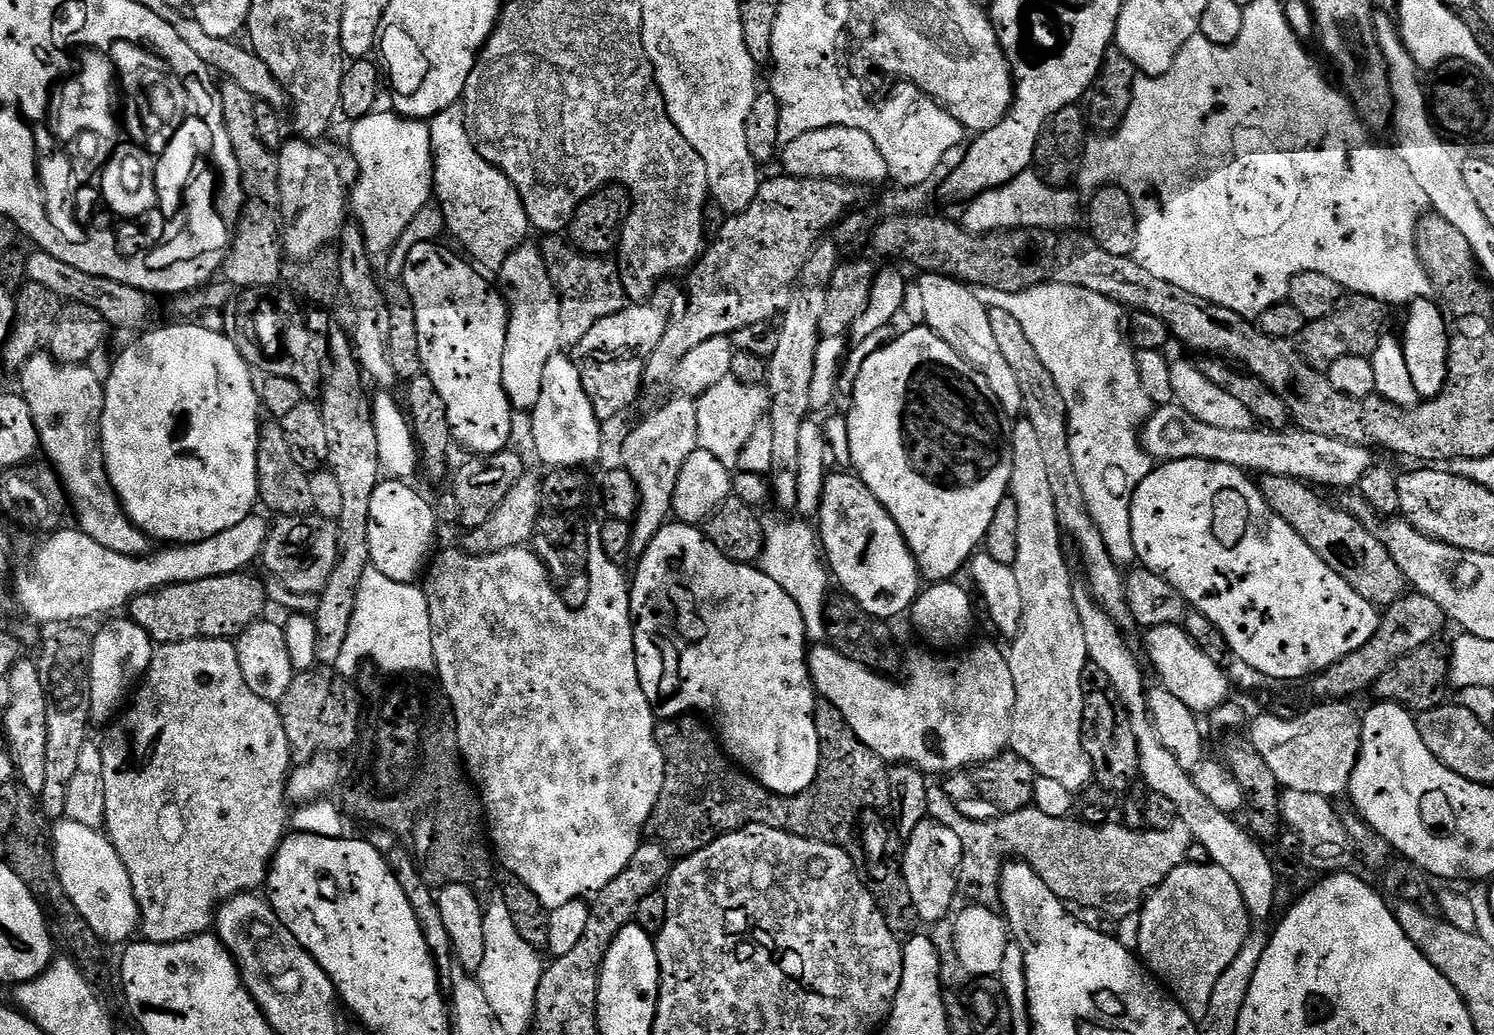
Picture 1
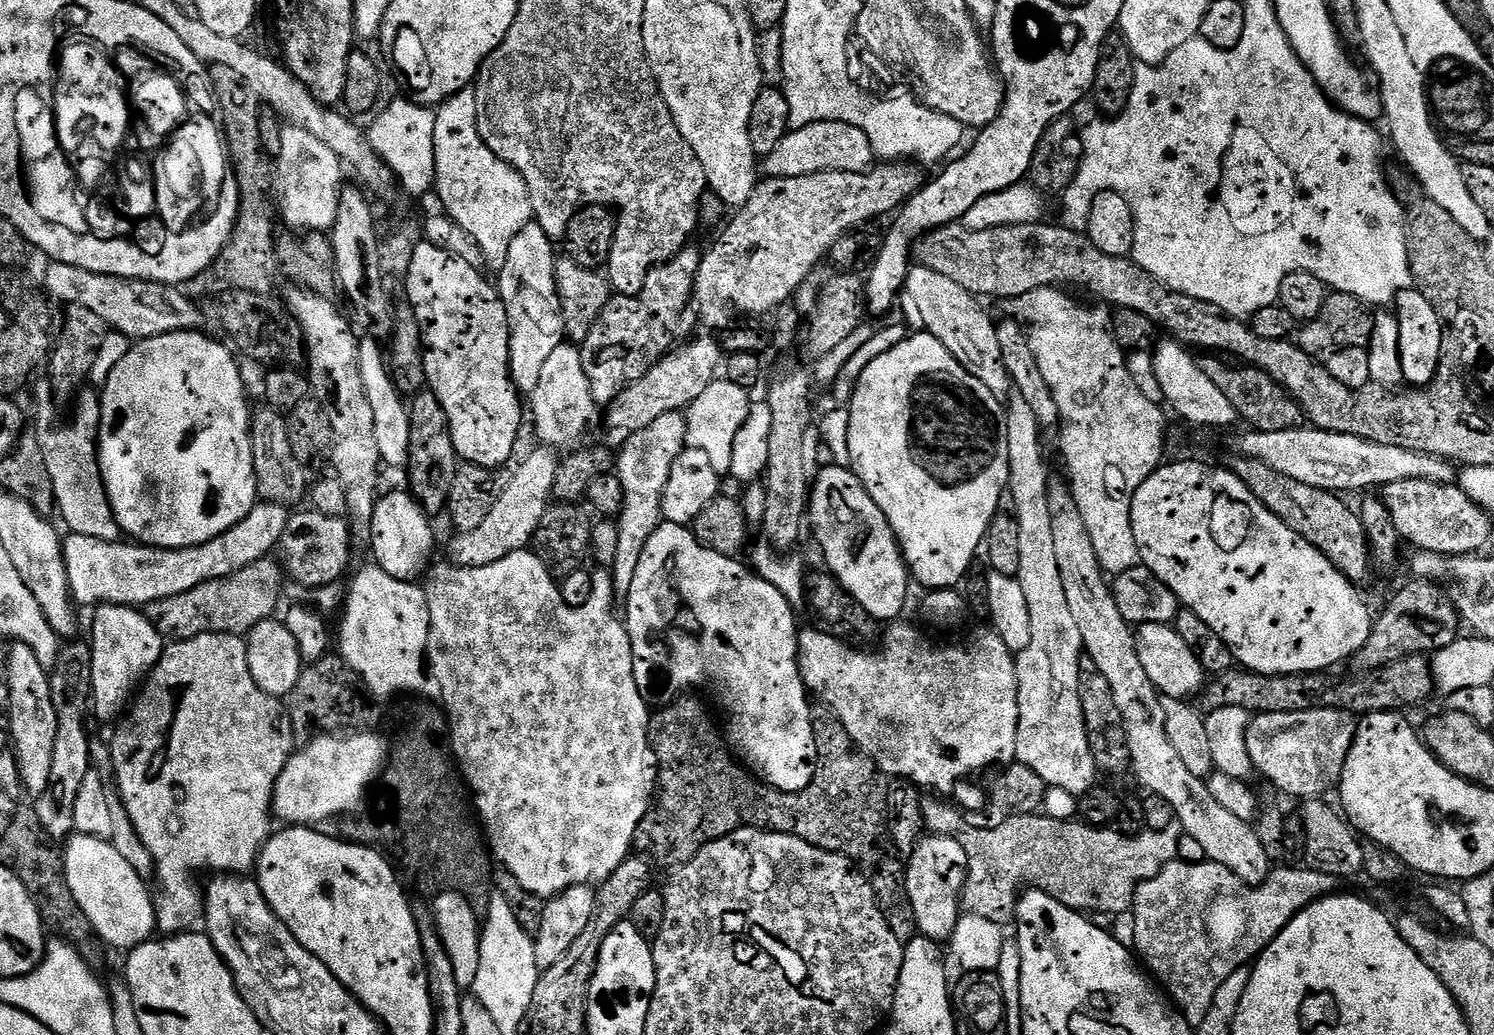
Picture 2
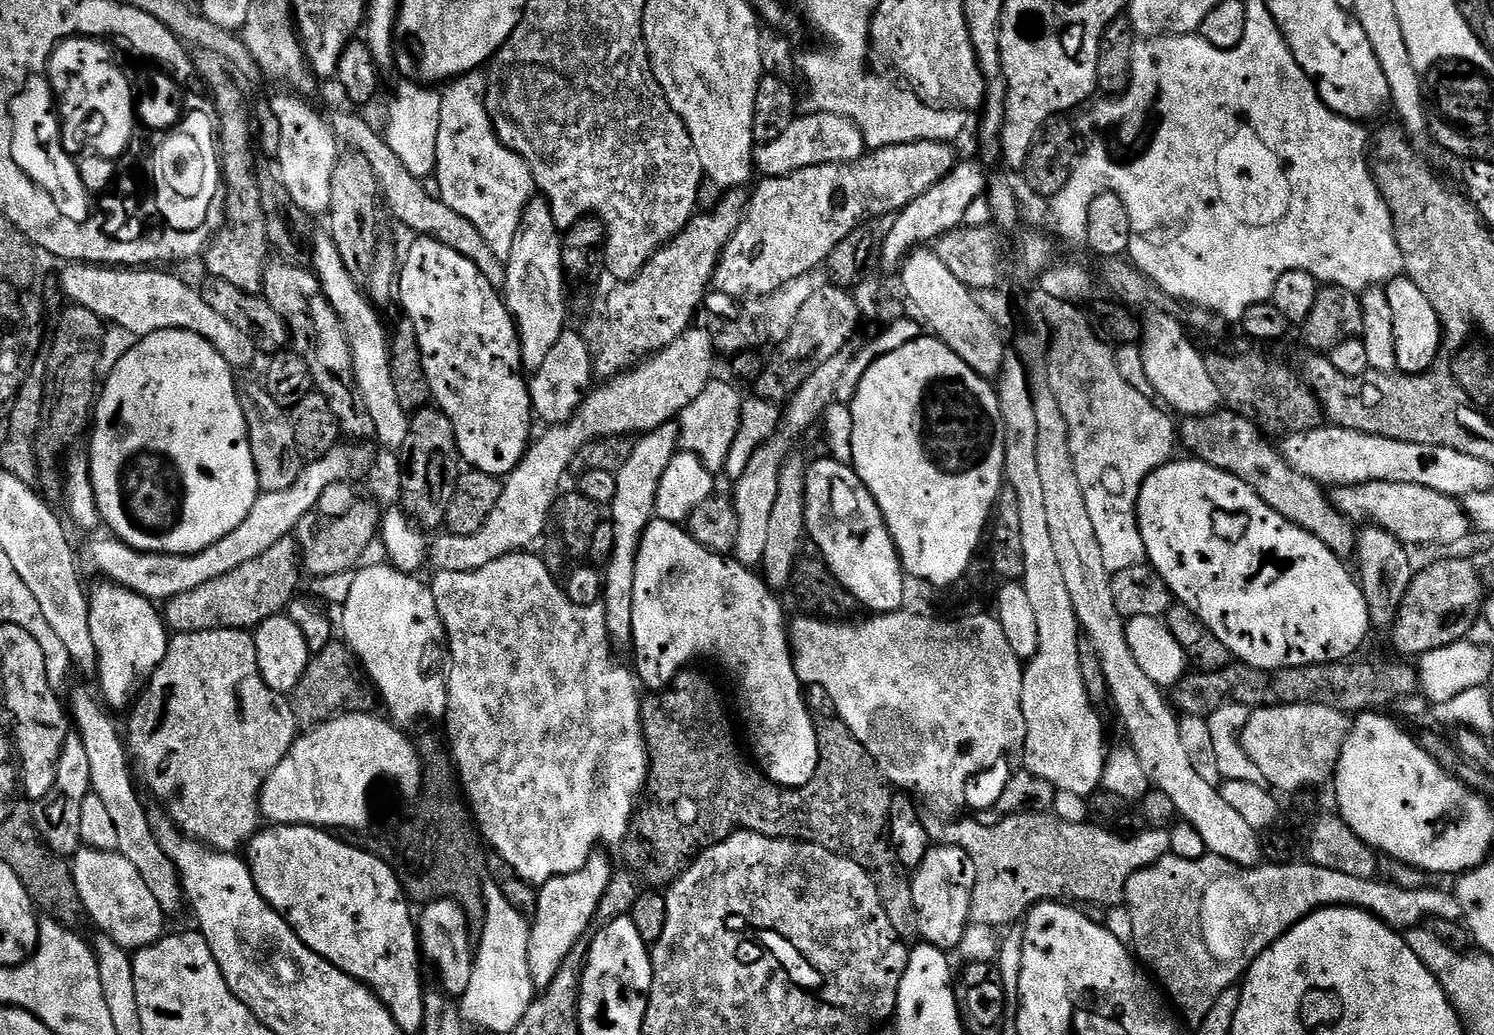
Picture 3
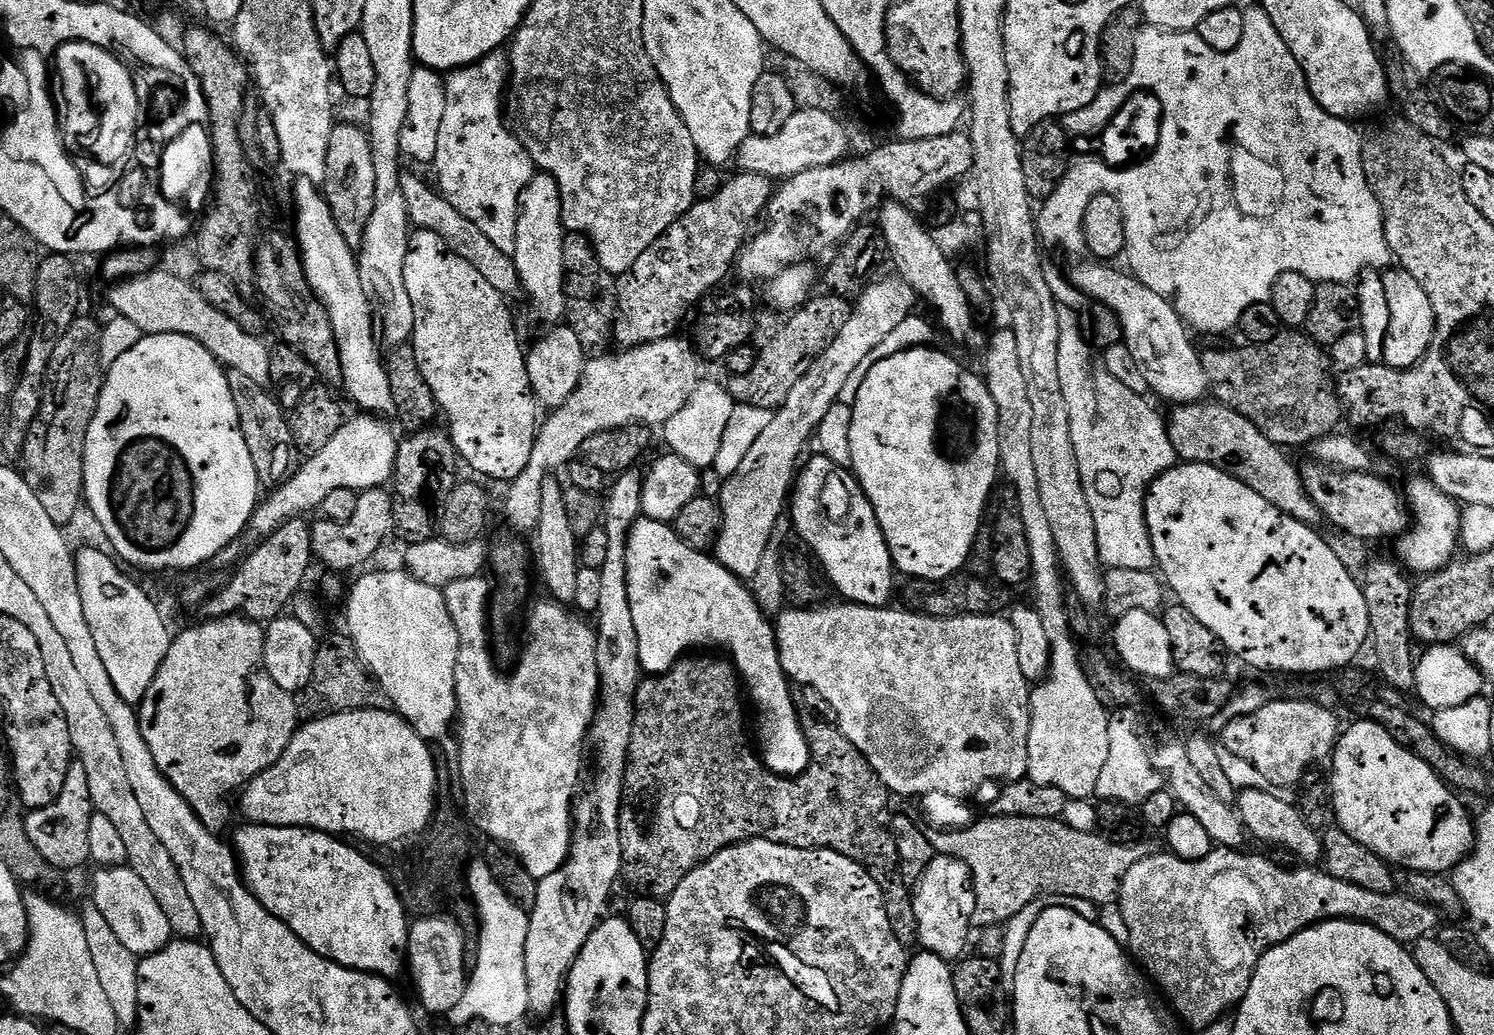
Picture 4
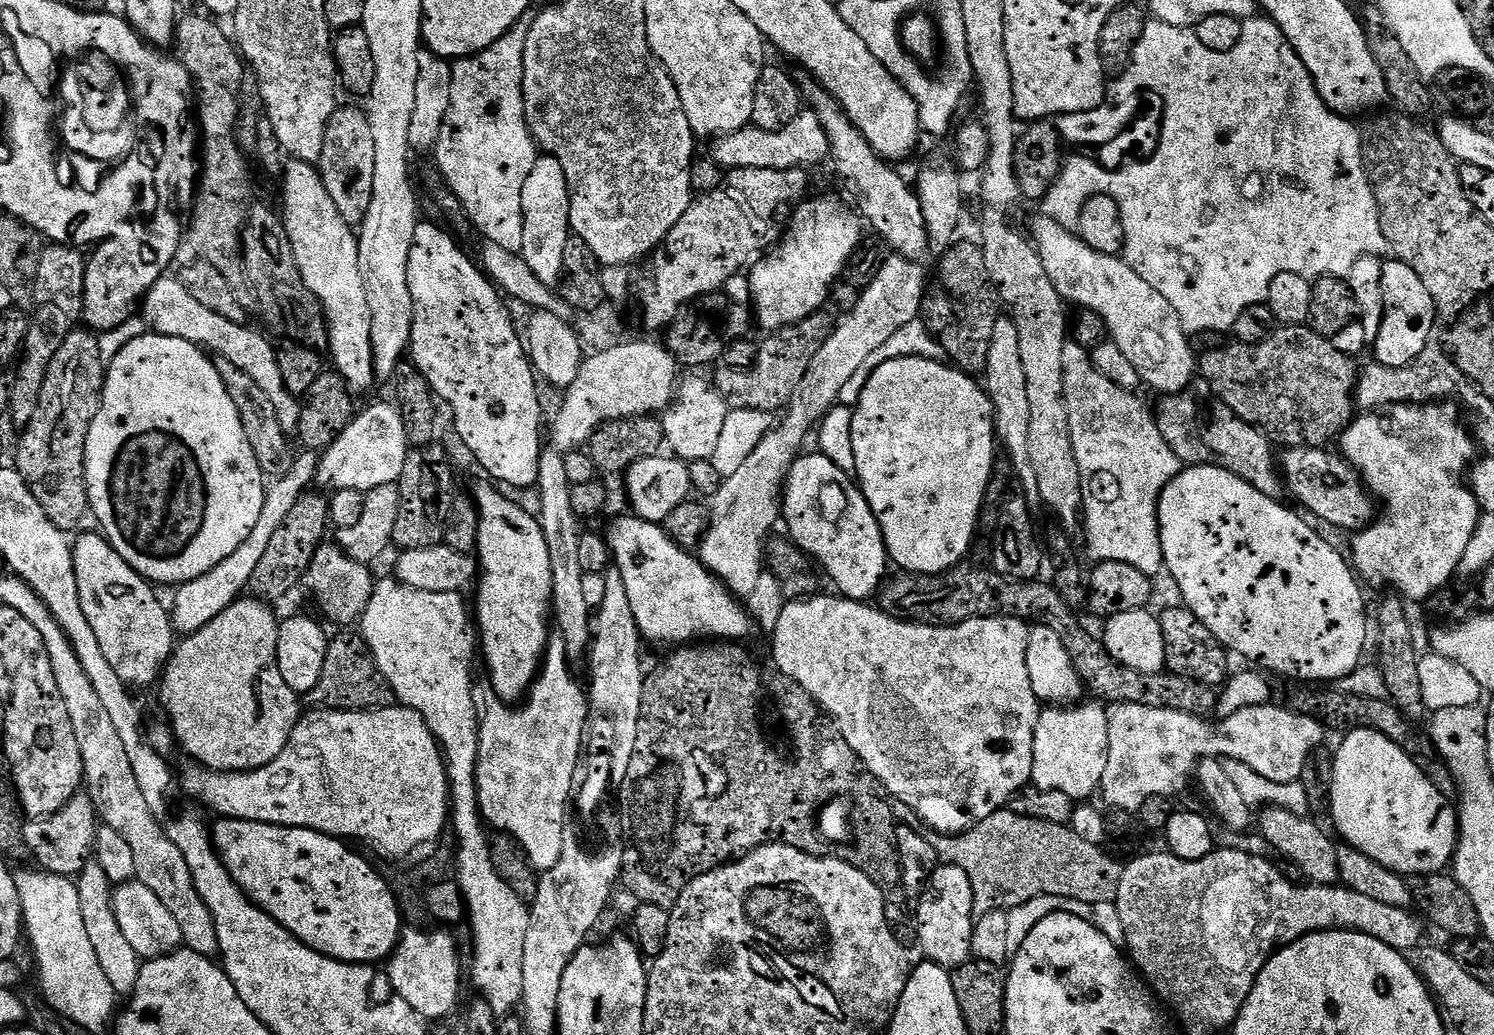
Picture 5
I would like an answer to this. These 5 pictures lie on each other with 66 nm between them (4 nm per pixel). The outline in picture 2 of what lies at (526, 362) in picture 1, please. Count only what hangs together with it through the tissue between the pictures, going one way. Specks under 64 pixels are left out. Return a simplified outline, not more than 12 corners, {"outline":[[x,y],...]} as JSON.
{"outline":[[522,226],[498,291],[521,394],[565,343],[554,242]]}

